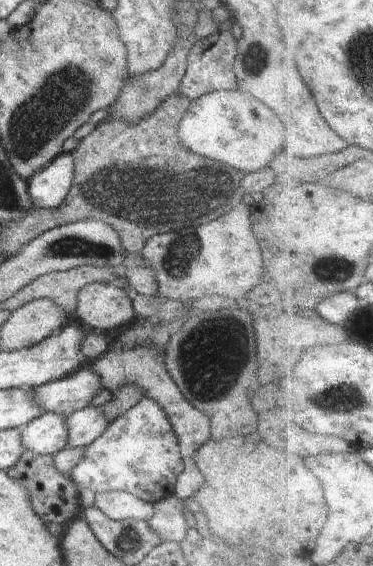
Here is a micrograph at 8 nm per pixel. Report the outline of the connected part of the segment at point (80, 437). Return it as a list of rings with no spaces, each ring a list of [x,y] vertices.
[[[89,405],[80,411],[66,417],[69,442],[67,448],[87,447],[97,440],[111,424],[101,407]]]

